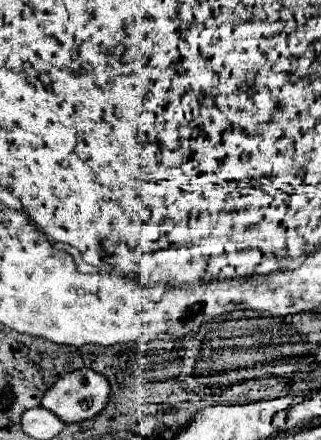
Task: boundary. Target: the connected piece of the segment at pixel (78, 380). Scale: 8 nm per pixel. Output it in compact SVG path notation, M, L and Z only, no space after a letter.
M80 368L80 370L74 370L66 376L62 376L42 398L42 408L54 412L60 420L64 420L66 424L72 424L72 422L84 422L88 418L94 418L96 414L100 414L104 410L104 406L108 404L108 394L110 394L110 384L108 380L90 370L90 368Z

